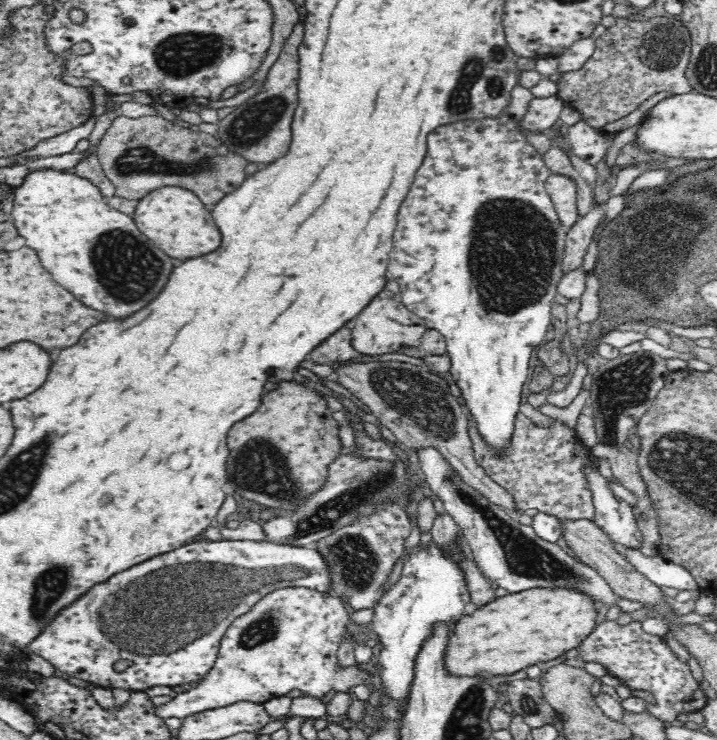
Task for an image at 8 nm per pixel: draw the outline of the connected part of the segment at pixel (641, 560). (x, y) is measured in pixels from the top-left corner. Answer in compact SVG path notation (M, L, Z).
M618 547L622 555L630 561L632 566L636 567L638 572L642 573L650 582L660 587L676 588L676 590L694 590L698 592L698 583L690 571L683 566L674 564L666 560L662 555L644 556L640 549Z

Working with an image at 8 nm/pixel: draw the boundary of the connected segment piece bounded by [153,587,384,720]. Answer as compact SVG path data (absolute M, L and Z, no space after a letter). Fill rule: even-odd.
M286 587L263 596L246 614L238 616L222 636L218 659L208 674L190 690L178 693L170 702L155 706L153 713L162 720L184 719L213 708L240 701L265 703L290 690L324 698L328 692L352 693L358 684L372 684L384 693L378 670L371 674L355 666L338 664L338 646L349 632L352 610L340 597L306 587Z

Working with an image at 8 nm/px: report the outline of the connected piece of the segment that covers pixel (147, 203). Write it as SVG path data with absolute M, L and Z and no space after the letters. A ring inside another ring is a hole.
M165 186L149 192L137 201L132 217L138 230L172 258L196 258L220 246L220 232L210 210L200 202L196 193L182 187Z

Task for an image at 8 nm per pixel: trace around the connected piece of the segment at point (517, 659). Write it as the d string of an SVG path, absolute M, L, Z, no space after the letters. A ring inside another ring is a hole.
M531 588L514 593L514 596L502 596L471 615L460 616L460 619L450 626L448 646L446 646L445 667L456 676L476 676L498 674L514 674L527 666L538 662L554 660L579 647L585 638L596 628L596 602L584 591L572 588Z

